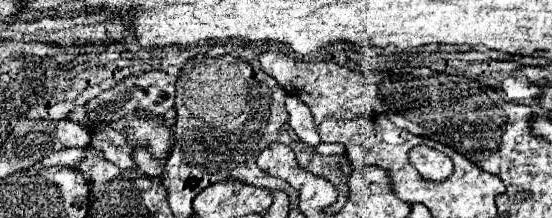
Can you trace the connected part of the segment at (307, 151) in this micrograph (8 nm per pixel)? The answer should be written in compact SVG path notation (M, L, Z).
M304 144L300 148L300 154L296 156L296 160L302 164L304 168L316 176L322 176L336 186L336 190L344 190L348 188L348 178L352 172L350 162L344 154L342 156L320 156L314 152L312 146Z

